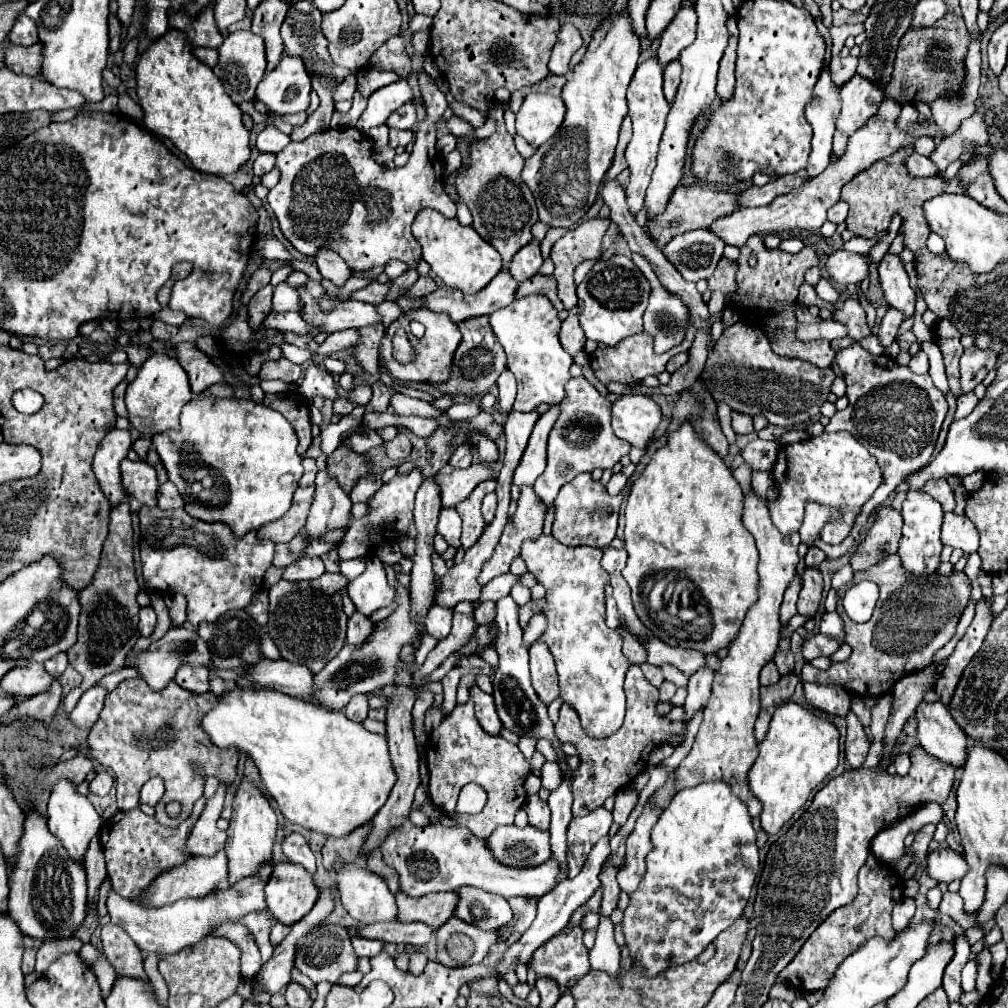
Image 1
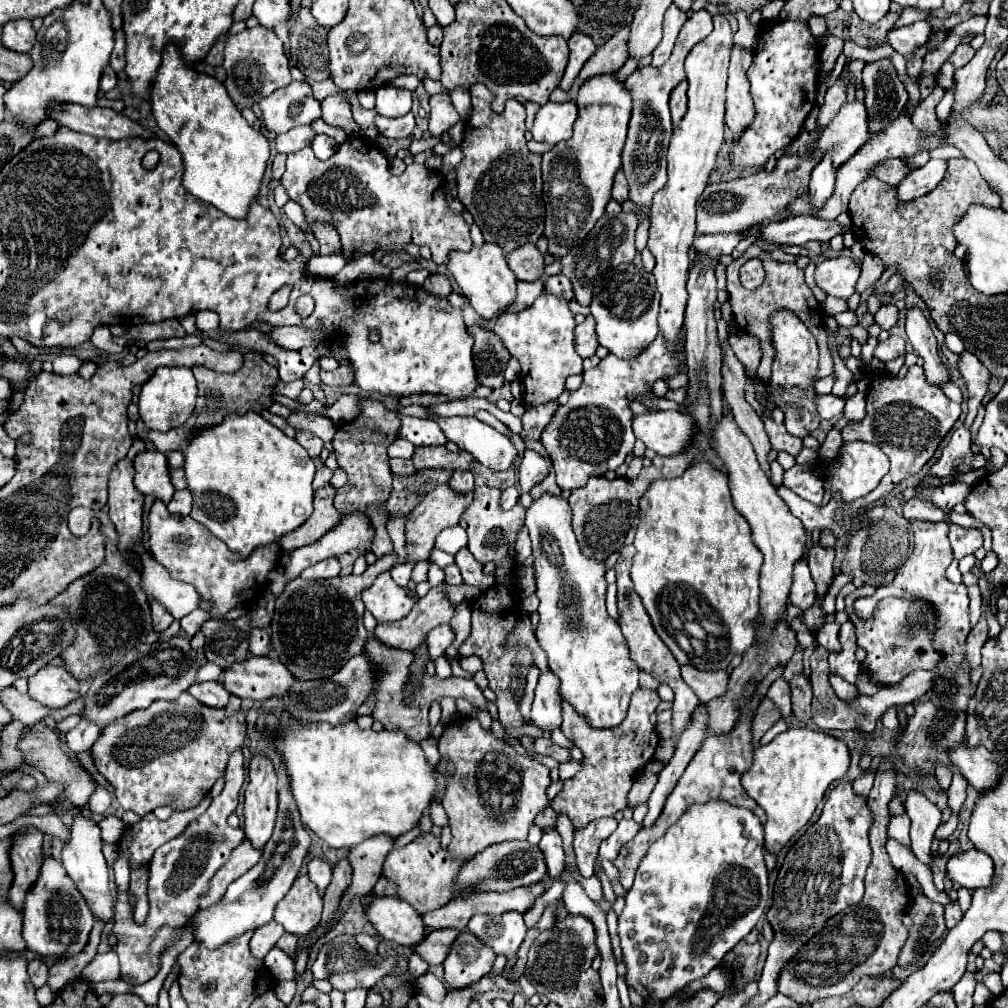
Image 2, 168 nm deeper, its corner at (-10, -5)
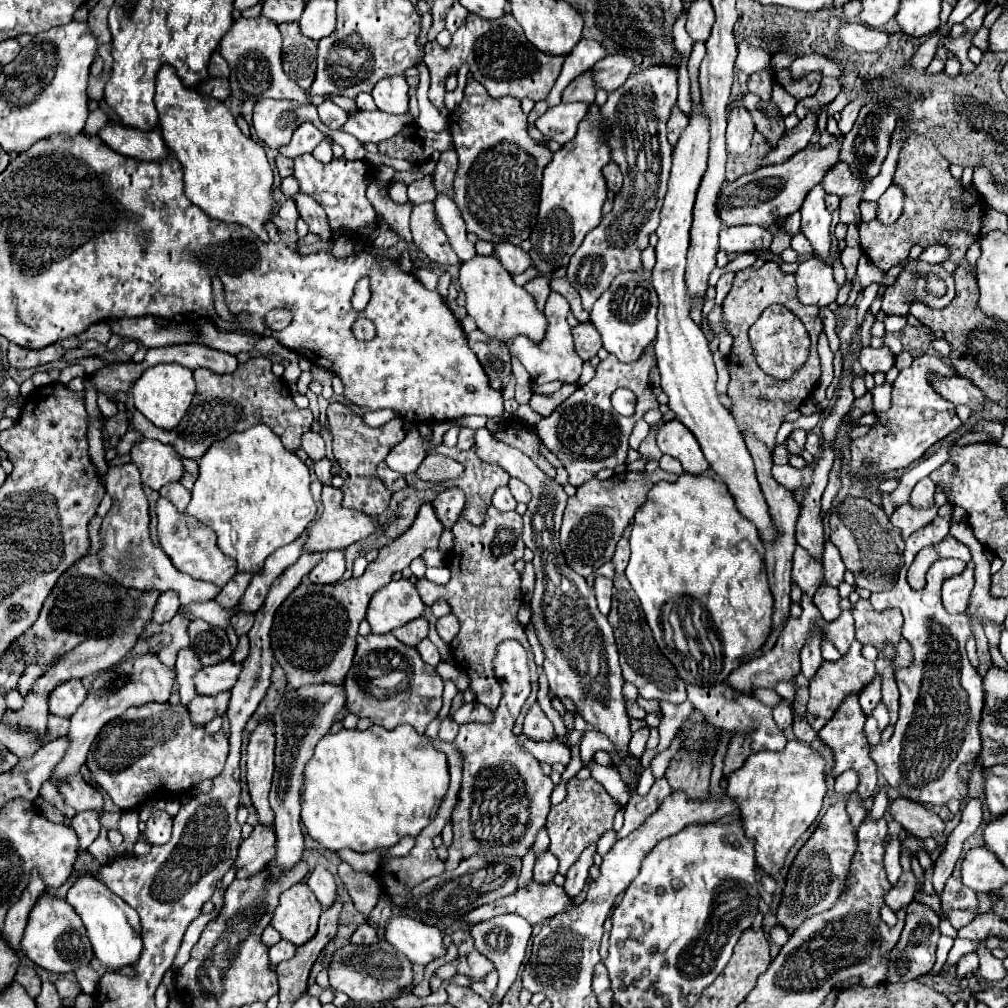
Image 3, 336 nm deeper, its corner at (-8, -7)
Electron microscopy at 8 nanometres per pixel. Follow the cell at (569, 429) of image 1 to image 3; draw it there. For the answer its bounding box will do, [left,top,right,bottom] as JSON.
[536,345,659,487]

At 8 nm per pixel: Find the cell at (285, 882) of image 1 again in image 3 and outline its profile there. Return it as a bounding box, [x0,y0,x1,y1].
[272,883,322,945]

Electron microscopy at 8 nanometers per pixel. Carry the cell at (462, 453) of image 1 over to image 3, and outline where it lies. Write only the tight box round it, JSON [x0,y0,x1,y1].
[432,489,464,529]

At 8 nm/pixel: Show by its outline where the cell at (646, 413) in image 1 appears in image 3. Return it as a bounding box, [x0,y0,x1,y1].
[656,419,710,475]

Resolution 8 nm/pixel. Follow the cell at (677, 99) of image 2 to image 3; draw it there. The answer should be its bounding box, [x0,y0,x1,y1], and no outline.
[668,107,688,147]

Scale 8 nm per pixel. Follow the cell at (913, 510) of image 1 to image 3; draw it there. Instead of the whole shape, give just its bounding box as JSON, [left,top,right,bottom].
[870,515,984,807]

